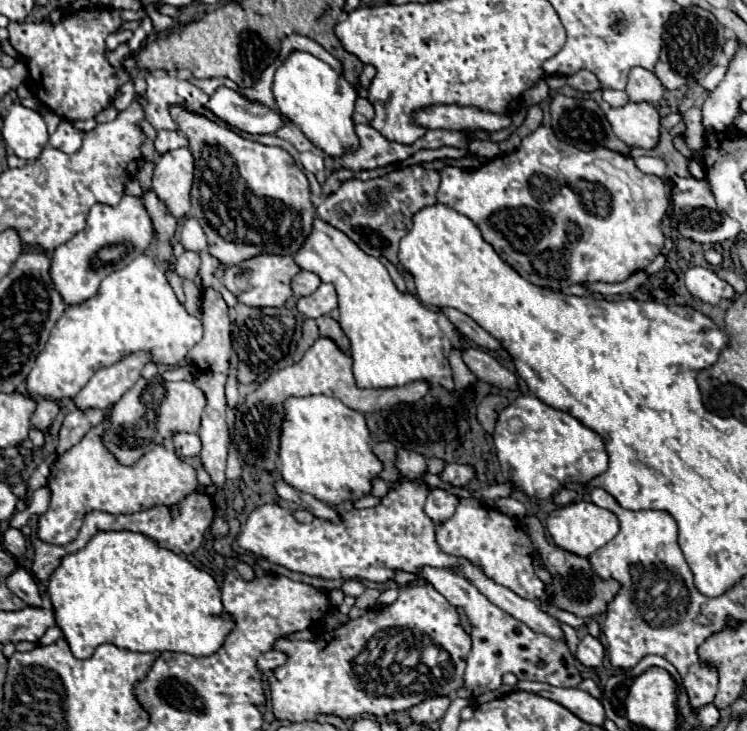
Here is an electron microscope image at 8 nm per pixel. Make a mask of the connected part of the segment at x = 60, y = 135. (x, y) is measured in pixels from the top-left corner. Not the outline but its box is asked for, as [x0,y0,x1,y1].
[49,120,83,154]

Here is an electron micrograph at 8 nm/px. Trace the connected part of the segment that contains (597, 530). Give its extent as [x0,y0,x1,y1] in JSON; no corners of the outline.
[547,502,619,556]

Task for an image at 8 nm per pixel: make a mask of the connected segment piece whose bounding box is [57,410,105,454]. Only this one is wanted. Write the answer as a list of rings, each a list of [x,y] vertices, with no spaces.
[[[89,410],[83,414],[81,412],[69,412],[61,424],[61,430],[59,430],[57,454],[63,454],[69,448],[73,448],[85,436],[85,432],[95,428],[103,418],[105,418],[103,410]]]

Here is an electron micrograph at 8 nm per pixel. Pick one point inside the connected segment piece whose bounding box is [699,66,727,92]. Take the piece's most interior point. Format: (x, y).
(715, 76)

